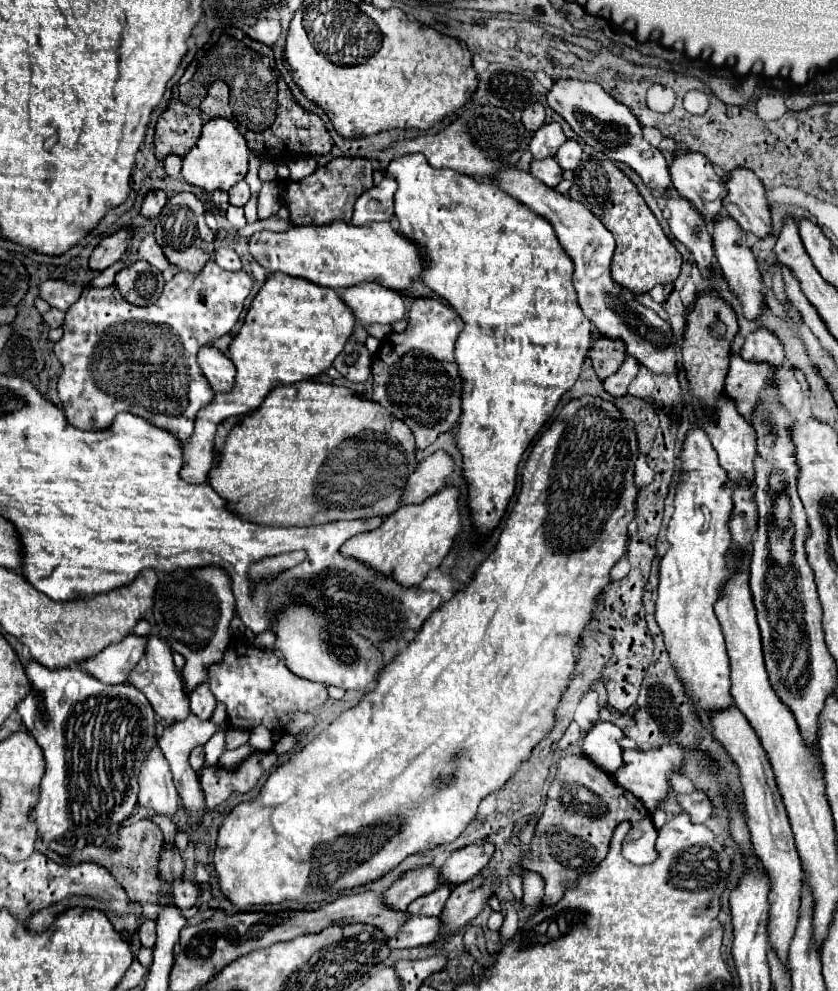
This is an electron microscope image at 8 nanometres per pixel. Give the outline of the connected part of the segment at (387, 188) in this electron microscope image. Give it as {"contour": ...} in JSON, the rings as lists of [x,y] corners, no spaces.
{"contour":[[[382,179],[372,189],[364,191],[354,205],[354,225],[366,225],[368,221],[390,221],[394,217],[394,179]]]}

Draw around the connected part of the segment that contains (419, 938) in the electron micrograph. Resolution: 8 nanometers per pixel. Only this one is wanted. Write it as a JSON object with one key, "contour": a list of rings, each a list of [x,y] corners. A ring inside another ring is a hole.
{"contour":[[[410,917],[402,931],[394,935],[394,939],[388,939],[388,947],[392,949],[412,949],[420,945],[432,943],[440,933],[442,921],[440,917]]]}

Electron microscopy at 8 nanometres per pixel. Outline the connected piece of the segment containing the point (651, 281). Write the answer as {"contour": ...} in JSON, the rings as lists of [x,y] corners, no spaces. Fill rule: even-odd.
{"contour":[[[584,159],[576,171],[568,195],[574,201],[584,203],[614,235],[616,253],[612,259],[612,277],[618,285],[632,291],[634,295],[640,295],[648,293],[656,283],[666,285],[678,279],[682,265],[680,253],[664,235],[658,219],[640,197],[636,185],[616,165],[604,165],[596,159]]]}

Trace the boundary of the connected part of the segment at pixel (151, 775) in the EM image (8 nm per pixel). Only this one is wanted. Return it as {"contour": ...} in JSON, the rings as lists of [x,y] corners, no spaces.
{"contour":[[[158,743],[148,751],[140,771],[138,803],[160,815],[174,815],[178,809],[178,791],[174,787],[170,767]]]}

